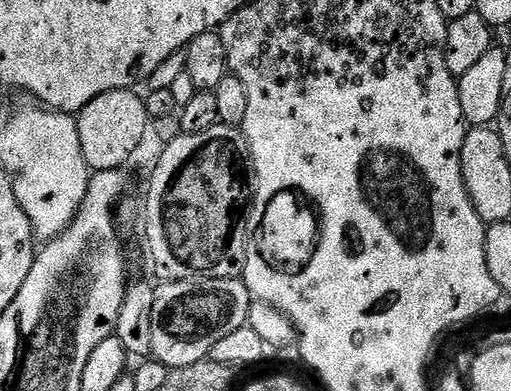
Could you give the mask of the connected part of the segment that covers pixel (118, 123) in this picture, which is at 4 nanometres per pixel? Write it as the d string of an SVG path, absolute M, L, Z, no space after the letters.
M135 90L111 91L102 93L102 97L94 97L94 101L87 103L83 109L75 116L78 125L78 141L82 141L82 157L86 157L86 165L93 172L97 171L119 171L127 168L128 162L132 159L132 154L140 147L140 142L150 131L150 120L148 110L141 96L136 96Z

